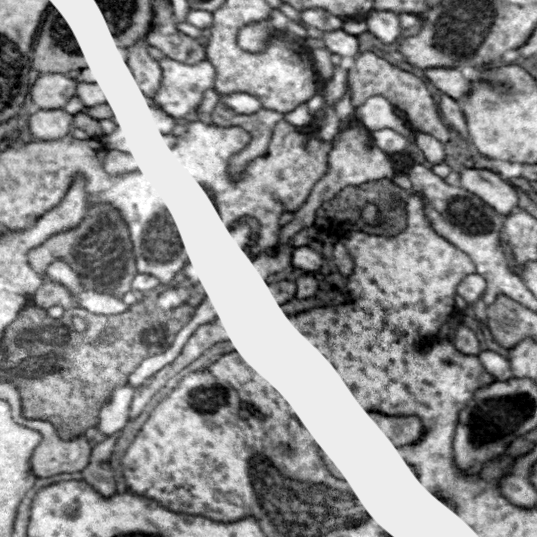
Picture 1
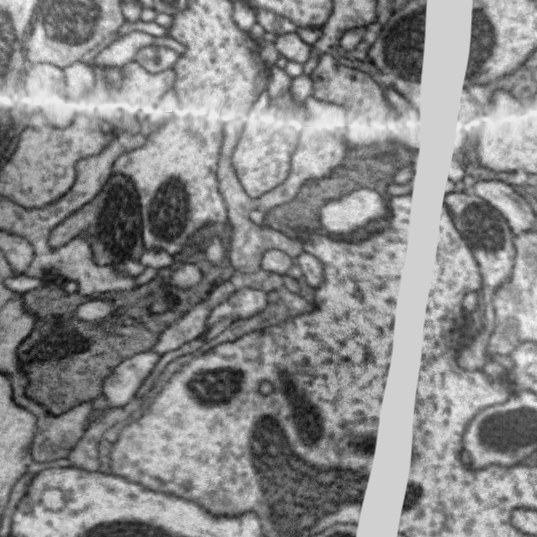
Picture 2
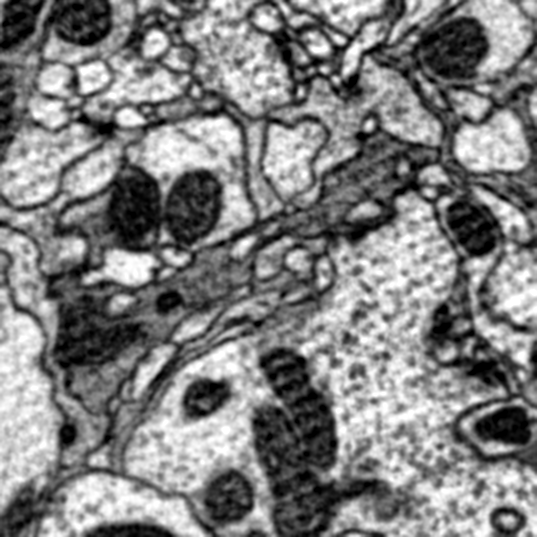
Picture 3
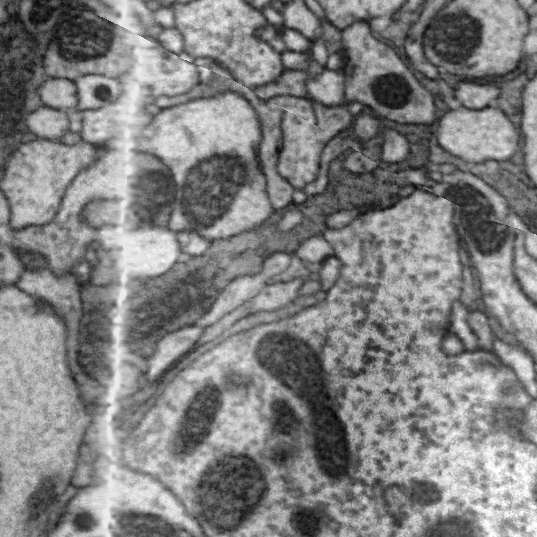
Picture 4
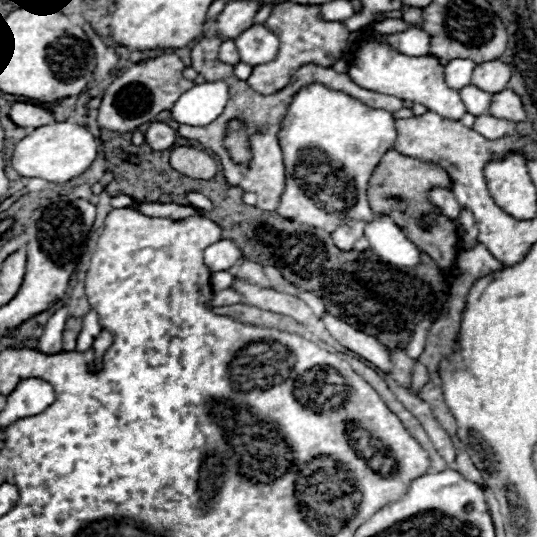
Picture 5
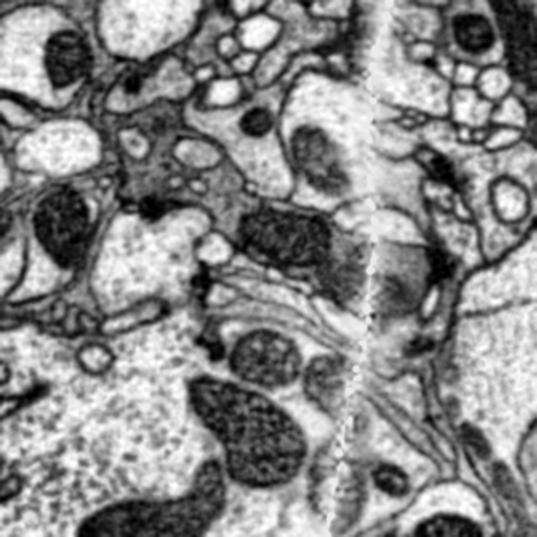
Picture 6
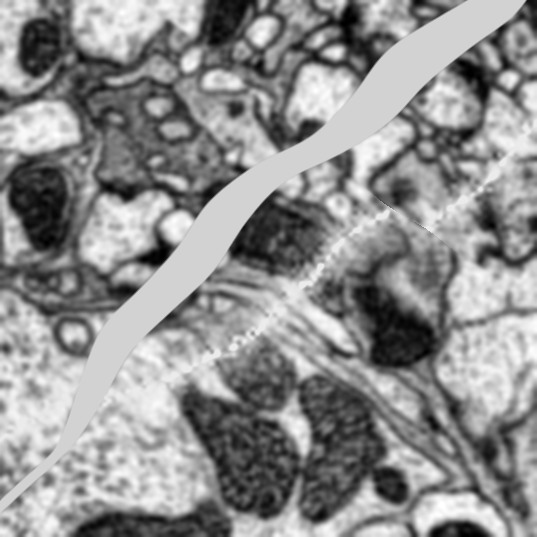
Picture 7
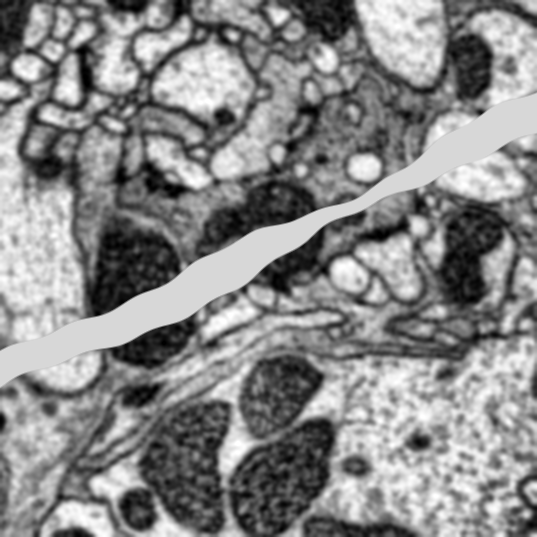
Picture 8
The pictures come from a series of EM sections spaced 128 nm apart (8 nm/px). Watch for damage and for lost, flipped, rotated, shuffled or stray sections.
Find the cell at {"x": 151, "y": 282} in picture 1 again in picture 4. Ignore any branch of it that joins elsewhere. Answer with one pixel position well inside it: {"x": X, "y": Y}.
{"x": 195, "y": 244}

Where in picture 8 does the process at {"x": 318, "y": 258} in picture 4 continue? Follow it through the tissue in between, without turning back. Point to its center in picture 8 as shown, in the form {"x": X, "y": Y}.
{"x": 346, "y": 273}

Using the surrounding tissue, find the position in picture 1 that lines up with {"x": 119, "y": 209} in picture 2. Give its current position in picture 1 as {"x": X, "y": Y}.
{"x": 111, "y": 223}

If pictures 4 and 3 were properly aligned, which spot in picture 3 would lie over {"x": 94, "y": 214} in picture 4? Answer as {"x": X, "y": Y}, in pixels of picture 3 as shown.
{"x": 84, "y": 199}

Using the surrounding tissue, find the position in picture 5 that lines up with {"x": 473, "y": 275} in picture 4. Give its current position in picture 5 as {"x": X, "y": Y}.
{"x": 74, "y": 281}

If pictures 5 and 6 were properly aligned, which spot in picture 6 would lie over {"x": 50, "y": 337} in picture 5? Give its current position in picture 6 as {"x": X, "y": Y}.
{"x": 51, "y": 330}

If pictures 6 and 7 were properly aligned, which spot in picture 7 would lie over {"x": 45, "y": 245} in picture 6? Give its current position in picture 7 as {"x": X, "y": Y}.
{"x": 18, "y": 220}

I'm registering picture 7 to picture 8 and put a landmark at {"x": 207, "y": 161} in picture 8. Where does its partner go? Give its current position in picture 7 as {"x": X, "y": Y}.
{"x": 321, "y": 176}

